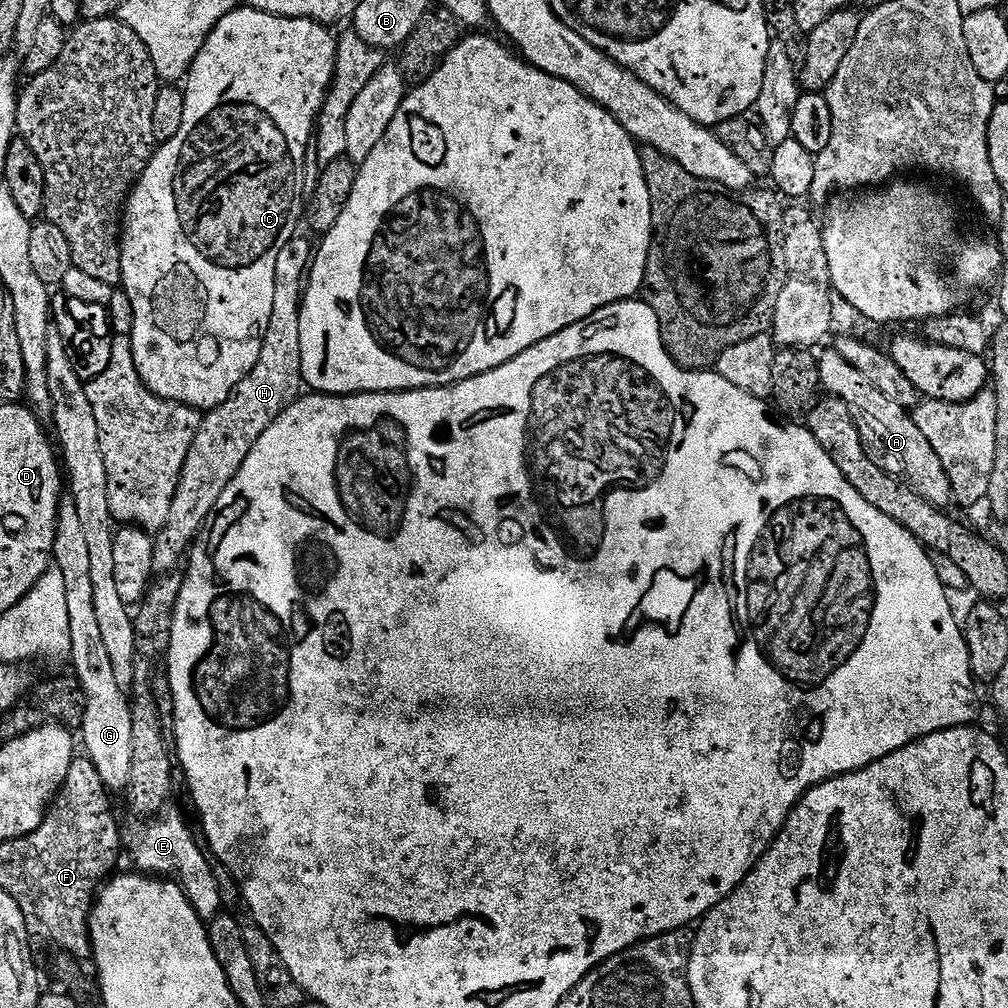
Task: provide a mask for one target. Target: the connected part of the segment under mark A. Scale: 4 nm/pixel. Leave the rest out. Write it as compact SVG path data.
M834 350L819 353L820 387L829 396L836 396L850 410L854 422L858 426L858 434L862 438L862 446L866 454L886 474L896 477L910 485L915 492L922 494L936 508L947 509L953 503L950 478L946 478L946 470L942 470L942 462L938 462L938 454L934 454L934 446L926 442L926 434L918 430L912 420L909 409L898 406L898 402L890 402L874 382L868 381L859 370L854 370L842 354Z

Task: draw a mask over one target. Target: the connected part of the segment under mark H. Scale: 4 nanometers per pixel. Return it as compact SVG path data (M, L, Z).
M297 234L282 246L278 262L274 266L274 314L270 314L270 326L266 326L266 338L262 342L262 354L258 362L238 386L222 402L222 406L209 408L203 413L198 434L194 434L194 446L186 454L178 490L170 504L166 526L155 533L152 549L156 574L177 571L176 563L185 559L195 539L200 535L209 516L212 515L222 490L230 486L234 474L242 470L246 454L254 450L254 442L262 438L266 426L282 414L293 402L299 400L305 387L302 374L302 334L300 333L300 306L304 303L304 290L314 259L314 244L303 234Z

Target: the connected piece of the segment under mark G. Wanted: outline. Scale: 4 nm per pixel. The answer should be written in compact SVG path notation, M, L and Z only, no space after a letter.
M71 498L61 499L60 502L52 558L55 567L62 570L62 578L66 578L66 607L70 609L72 643L71 671L80 680L86 694L86 718L78 729L82 748L94 766L98 766L98 774L102 774L105 786L110 790L124 790L130 782L130 766L134 759L134 737L130 723L132 706L129 693L118 686L114 678L110 657L98 627L94 611L94 581L90 578L90 546L84 537L78 506Z

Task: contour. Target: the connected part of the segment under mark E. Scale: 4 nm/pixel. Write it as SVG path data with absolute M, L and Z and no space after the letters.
M169 807L167 810L153 815L147 822L141 823L144 824L141 828L134 829L129 836L127 833L126 848L127 851L128 848L132 851L132 860L140 867L137 869L139 869L141 873L172 874L168 872L176 872L177 877L175 876L175 879L178 881L180 887L184 889L186 898L194 906L194 910L200 915L201 920L207 922L221 915L222 912L222 908L220 908L220 880L216 877L216 872L212 869L213 861L210 859L209 853L202 847L198 836L198 841L196 841L196 836L192 833L191 826L184 821L183 814L180 813L178 809L171 808L172 807Z

